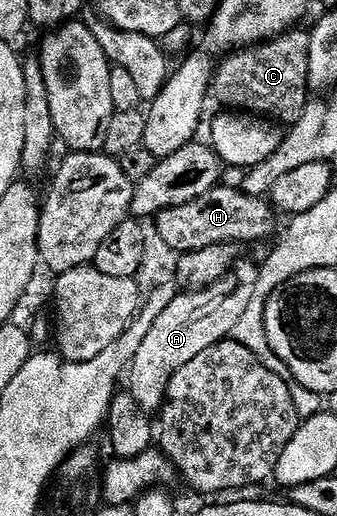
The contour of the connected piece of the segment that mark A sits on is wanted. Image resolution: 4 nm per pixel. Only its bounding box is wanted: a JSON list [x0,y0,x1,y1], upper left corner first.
[129,262,259,412]

